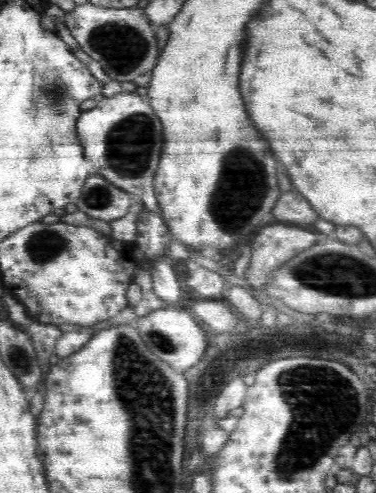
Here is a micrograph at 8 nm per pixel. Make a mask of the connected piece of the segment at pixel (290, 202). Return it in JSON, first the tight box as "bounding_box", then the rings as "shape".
{"bounding_box":[272,189,321,225],"shape":[[[297,189],[285,191],[279,197],[272,209],[272,215],[276,221],[301,225],[313,224],[321,219],[319,211],[315,210],[311,201],[305,199],[303,193]]]}

